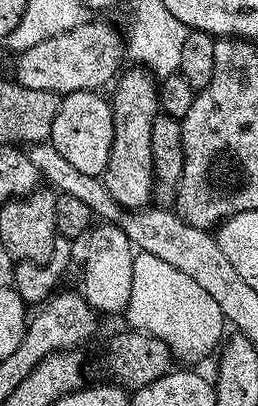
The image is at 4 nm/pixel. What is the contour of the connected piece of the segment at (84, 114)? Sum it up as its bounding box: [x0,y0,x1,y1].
[49,90,113,176]

